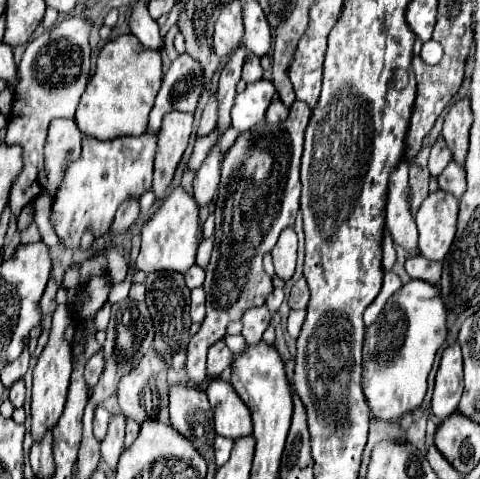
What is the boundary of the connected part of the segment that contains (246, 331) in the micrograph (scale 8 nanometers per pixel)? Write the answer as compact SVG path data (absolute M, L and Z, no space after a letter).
M261 305L261 307L251 307L243 313L241 317L241 323L243 323L243 337L247 343L255 343L261 339L263 331L267 329L271 321L271 313L267 309L267 305Z

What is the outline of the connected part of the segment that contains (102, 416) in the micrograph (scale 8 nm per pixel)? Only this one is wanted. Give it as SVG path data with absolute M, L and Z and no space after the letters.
M99 405L99 407L95 409L95 419L93 419L93 433L95 433L95 439L97 439L97 441L103 441L105 433L107 433L109 417L111 417L111 413L109 413L109 411L107 411L103 405Z

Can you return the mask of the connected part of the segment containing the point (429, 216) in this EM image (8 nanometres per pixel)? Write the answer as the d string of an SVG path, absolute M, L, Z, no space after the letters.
M443 191L431 193L423 201L415 223L419 229L419 253L431 261L443 261L455 239L457 199Z

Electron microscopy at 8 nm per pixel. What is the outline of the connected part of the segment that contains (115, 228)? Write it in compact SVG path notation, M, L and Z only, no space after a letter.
M127 199L125 203L121 203L117 209L117 215L115 215L115 221L111 225L113 235L125 233L135 223L137 217L139 217L139 199L133 199L133 201Z

